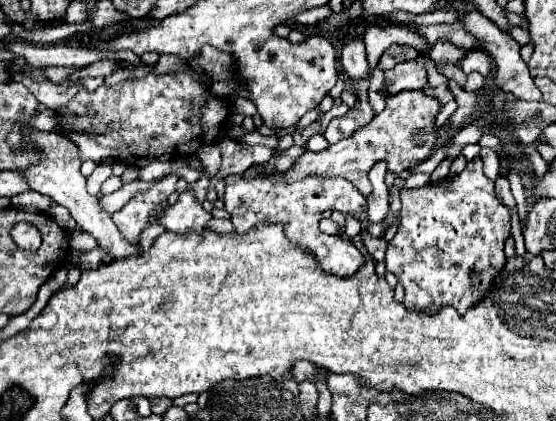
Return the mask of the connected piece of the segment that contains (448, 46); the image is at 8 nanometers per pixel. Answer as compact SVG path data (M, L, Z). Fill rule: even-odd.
M441 40L441 42L433 44L433 48L431 48L425 56L431 58L433 62L443 62L443 64L445 64L445 62L453 62L453 64L459 64L461 58L465 56L465 50L453 46L451 42Z

